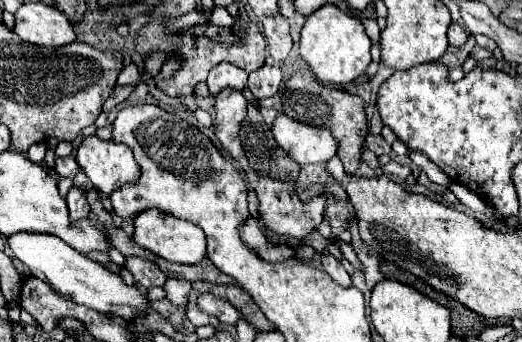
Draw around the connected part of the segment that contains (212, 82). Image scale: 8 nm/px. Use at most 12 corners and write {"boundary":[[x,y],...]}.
{"boundary":[[219,62],[207,78],[213,96],[225,88],[243,90],[247,72]]}

